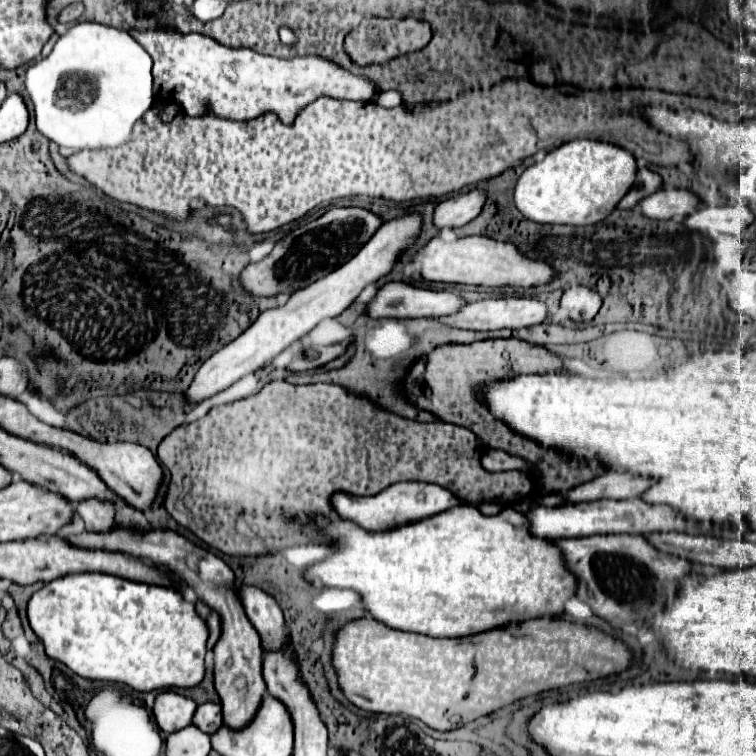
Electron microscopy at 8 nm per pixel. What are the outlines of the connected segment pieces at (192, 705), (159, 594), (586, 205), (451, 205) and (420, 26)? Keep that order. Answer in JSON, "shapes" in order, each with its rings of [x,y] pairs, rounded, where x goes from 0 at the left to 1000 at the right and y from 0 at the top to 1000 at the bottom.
{"shapes":[[[[220,913],[206,921],[206,931],[201,942],[206,947],[212,966],[217,966],[220,971],[228,971],[254,958],[254,947],[259,937],[262,931],[254,923],[235,918],[230,913]]],[[[135,757],[87,759],[42,786],[37,796],[37,820],[48,841],[58,849],[61,865],[116,899],[156,902],[183,915],[201,915],[254,910],[270,897],[272,823],[262,817],[257,799],[246,796],[235,780],[214,780],[214,775],[193,775]]],[[[757,185],[743,190],[741,196],[722,204],[717,214],[706,214],[698,220],[680,249],[680,270],[696,291],[714,296],[757,296],[757,299],[778,299],[799,291],[807,278],[820,267],[820,262],[839,243],[841,212],[831,198],[823,198],[804,188],[791,185]]],[[[616,254],[579,267],[571,283],[571,294],[579,304],[606,302],[630,288],[640,272],[640,254]]],[[[534,24],[521,34],[521,61],[524,63],[558,63],[569,56],[571,37],[563,26]]]]}

